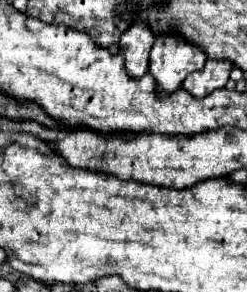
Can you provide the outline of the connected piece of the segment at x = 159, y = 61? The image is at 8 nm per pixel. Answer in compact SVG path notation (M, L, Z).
M163 35L155 41L149 57L149 73L157 81L159 95L181 89L183 79L205 65L205 53L175 35Z

